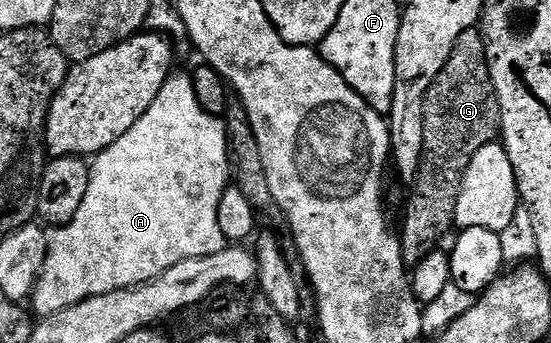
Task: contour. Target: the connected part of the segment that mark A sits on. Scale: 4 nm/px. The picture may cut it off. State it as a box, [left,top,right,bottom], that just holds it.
[30,72,226,316]

